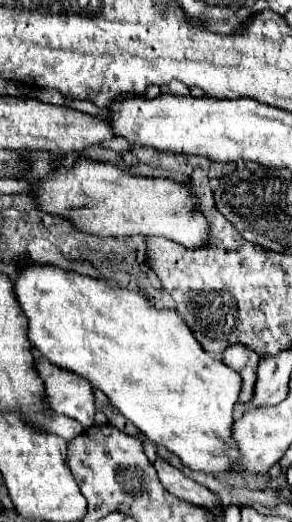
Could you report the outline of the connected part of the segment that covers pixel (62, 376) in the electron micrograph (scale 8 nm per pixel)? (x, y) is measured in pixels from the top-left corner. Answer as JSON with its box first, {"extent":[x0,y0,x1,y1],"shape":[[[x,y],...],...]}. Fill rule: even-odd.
{"extent":[35,354,95,428],"shape":[[[41,354],[35,358],[37,370],[47,388],[49,408],[55,414],[65,414],[77,420],[83,428],[95,424],[95,394],[85,378],[65,368],[53,366]]]}

